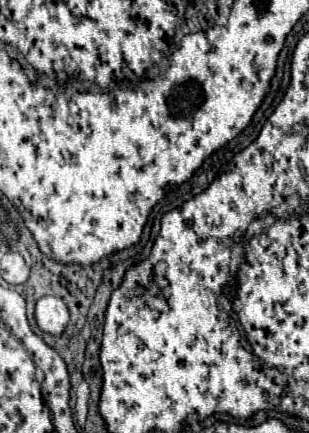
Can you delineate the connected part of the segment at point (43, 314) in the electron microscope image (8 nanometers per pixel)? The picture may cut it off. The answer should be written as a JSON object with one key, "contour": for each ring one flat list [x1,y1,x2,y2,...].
{"contour":[[43,296,35,308,35,320,41,332,61,334,69,324,69,310,57,296]]}

